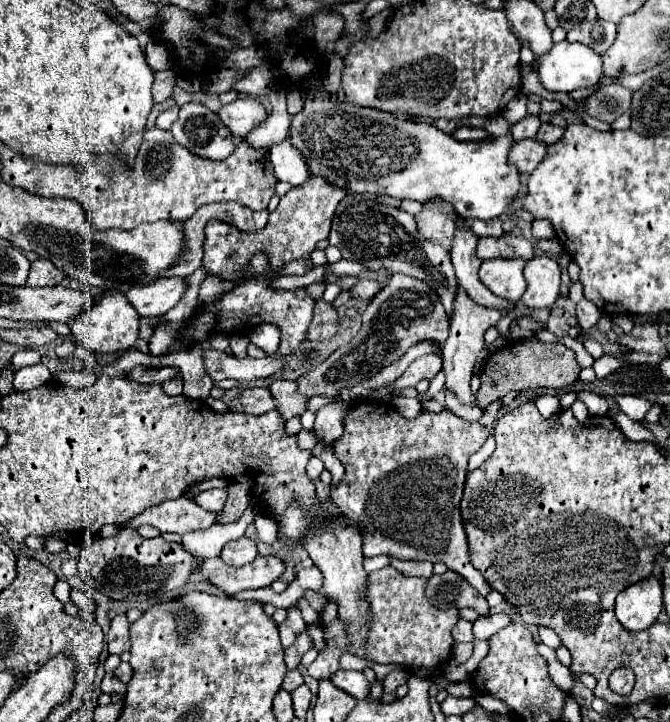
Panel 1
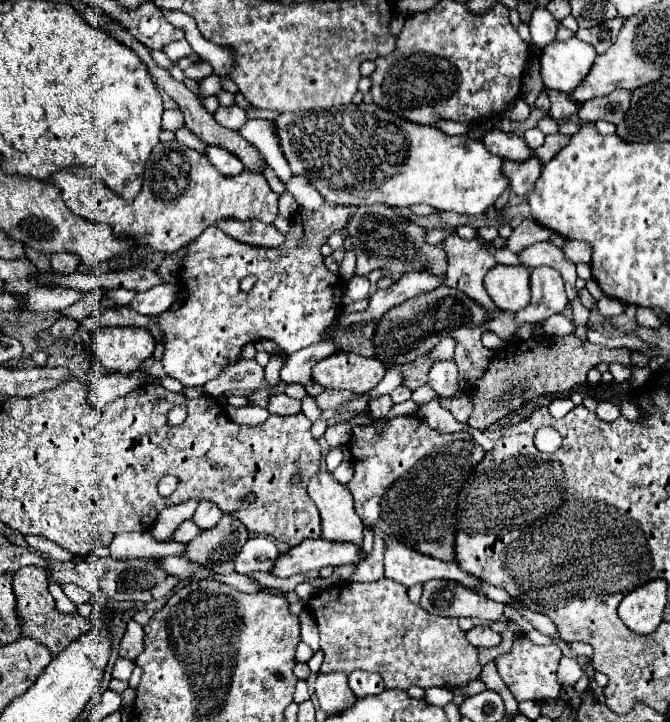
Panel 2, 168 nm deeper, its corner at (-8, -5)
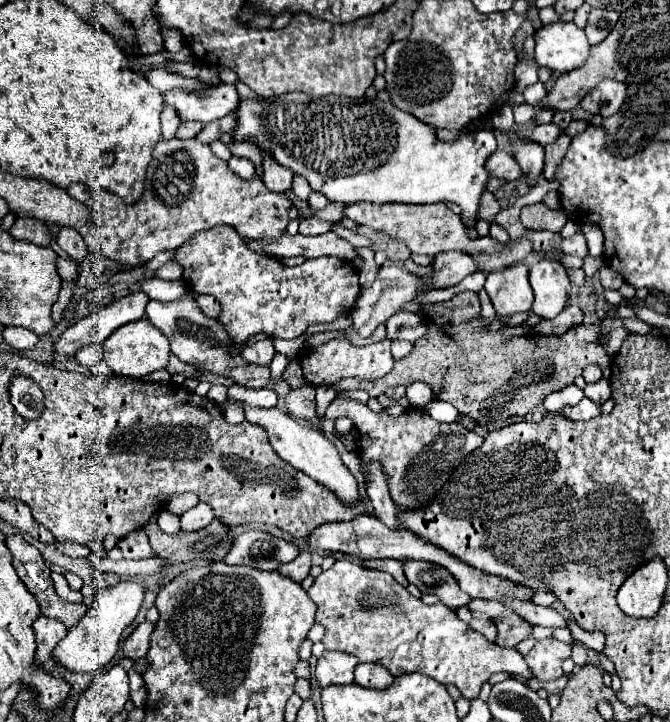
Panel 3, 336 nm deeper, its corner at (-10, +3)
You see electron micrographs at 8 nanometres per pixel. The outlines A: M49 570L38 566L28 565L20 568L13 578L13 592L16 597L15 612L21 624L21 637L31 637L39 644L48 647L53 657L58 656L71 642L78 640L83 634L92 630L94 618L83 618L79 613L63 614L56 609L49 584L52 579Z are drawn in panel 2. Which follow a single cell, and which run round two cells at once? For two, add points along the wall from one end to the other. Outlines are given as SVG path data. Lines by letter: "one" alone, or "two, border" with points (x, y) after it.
A: one

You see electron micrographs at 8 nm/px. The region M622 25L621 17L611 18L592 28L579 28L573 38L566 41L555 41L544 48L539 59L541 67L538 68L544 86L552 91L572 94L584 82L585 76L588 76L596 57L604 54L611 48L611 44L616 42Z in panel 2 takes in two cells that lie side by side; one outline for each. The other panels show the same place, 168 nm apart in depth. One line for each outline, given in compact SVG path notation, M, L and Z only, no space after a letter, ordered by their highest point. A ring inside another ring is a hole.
M621 17L611 18L611 20L606 20L592 28L579 28L575 36L578 40L591 44L596 53L602 55L611 48L611 44L616 42L622 25L623 19Z
M575 35L566 41L555 41L541 51L538 70L542 83L552 91L570 95L584 82L597 56L591 44Z

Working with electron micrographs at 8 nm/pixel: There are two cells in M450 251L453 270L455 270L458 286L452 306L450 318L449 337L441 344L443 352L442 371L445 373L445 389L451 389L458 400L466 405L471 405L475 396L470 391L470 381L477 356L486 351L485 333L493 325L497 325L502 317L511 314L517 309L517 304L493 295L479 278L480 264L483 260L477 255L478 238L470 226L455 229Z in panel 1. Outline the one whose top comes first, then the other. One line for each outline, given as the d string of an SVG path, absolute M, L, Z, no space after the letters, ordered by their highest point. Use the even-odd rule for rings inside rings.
M469 225L455 230L450 255L458 285L462 286L476 303L483 304L483 307L501 308L506 314L513 313L517 309L517 304L497 298L480 281L479 270L483 260L477 255L477 236Z
M457 286L450 318L449 337L444 344L441 344L443 352L442 371L445 373L445 389L451 389L458 400L466 405L471 405L475 396L470 391L470 381L473 377L473 369L477 356L486 351L485 333L493 325L497 325L506 312L501 308L483 307L483 304L476 303L472 296L468 295L462 286Z

